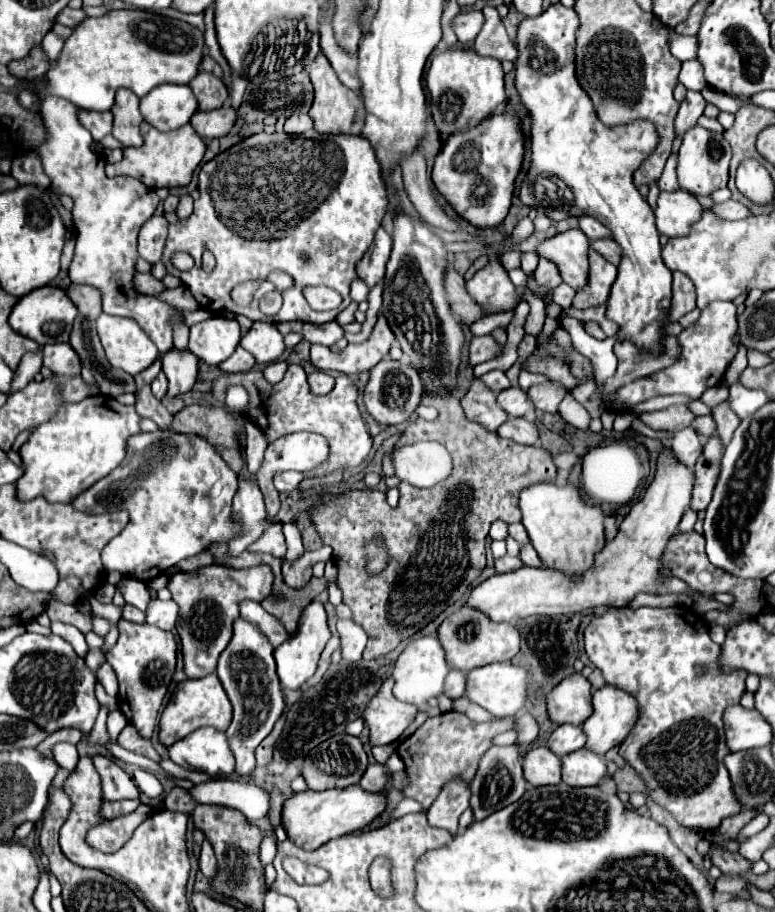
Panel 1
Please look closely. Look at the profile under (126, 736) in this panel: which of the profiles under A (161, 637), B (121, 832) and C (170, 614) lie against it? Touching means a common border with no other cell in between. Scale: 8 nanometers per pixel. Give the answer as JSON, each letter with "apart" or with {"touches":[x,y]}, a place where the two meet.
{"A":{"touches":[137,732]},"B":"apart","C":"apart"}

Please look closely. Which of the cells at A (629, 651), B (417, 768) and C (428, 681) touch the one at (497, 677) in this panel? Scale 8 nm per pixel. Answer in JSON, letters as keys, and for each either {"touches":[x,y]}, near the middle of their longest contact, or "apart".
{"A":"apart","B":{"touches":[505,716]},"C":"apart"}

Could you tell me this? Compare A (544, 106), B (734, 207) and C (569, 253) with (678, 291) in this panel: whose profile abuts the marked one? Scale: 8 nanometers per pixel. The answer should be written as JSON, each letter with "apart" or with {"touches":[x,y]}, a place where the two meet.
{"A":{"touches":[670,297]},"B":"apart","C":"apart"}

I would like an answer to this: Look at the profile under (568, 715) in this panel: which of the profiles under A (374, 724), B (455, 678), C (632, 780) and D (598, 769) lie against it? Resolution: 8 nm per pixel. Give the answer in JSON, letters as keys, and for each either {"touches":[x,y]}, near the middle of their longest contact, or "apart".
{"A":"apart","B":"apart","C":"apart","D":"apart"}

